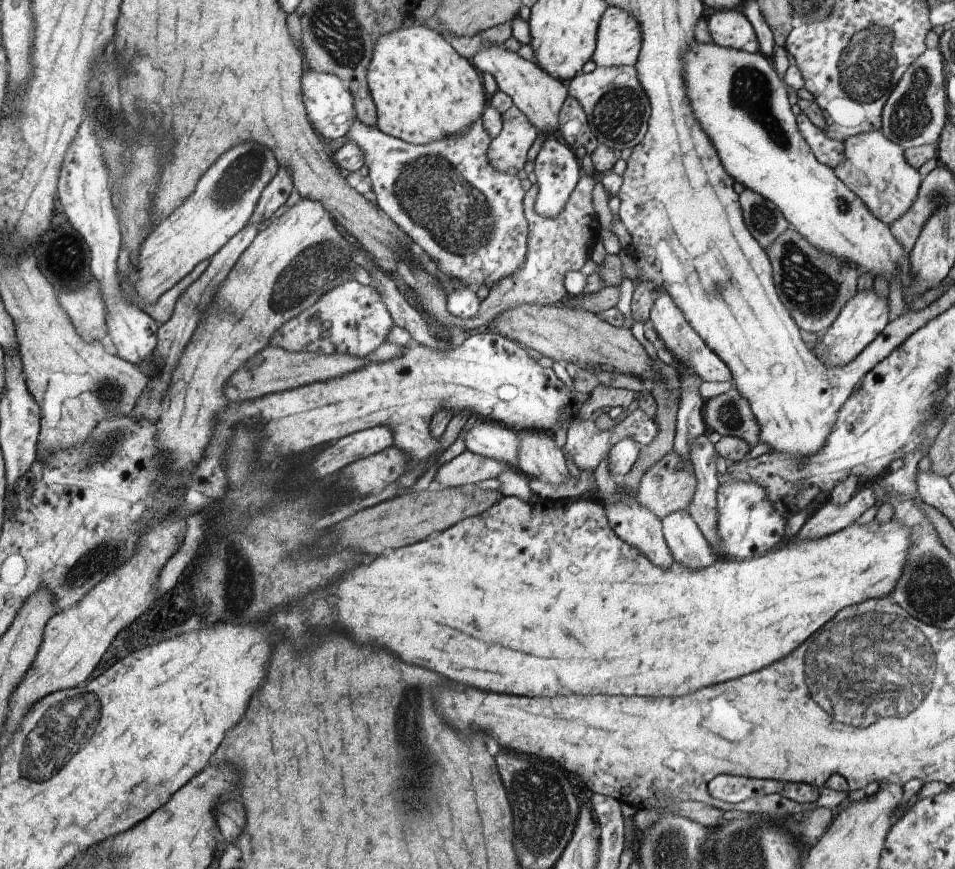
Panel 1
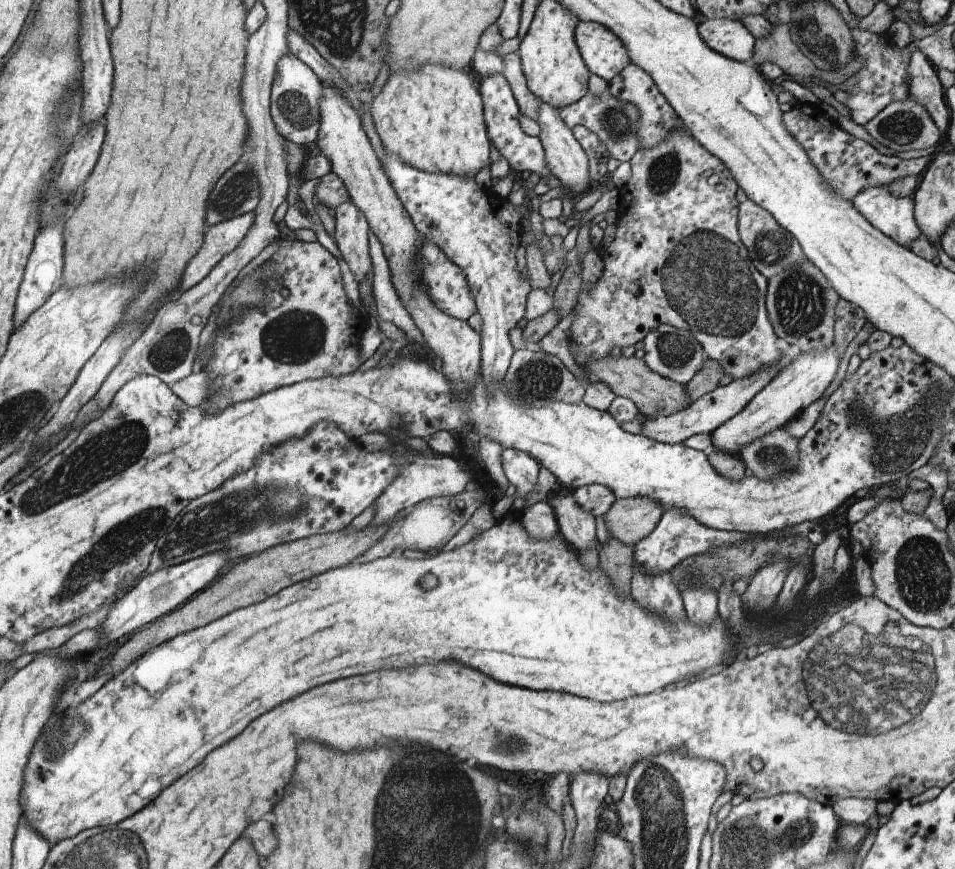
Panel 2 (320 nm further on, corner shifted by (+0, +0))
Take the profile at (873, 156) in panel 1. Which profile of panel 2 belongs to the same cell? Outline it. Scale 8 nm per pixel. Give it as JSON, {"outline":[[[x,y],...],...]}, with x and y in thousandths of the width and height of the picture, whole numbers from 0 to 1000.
{"outline":[[[930,213],[902,219],[891,231],[894,239],[904,246],[917,265],[947,285],[953,287],[954,281],[965,269],[956,247],[958,236],[956,227],[937,227],[932,223]]]}

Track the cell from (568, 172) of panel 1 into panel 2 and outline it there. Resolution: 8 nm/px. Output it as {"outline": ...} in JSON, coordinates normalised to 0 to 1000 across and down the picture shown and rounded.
{"outline":[[[513,84],[504,89],[503,108],[507,121],[507,138],[512,162],[532,184],[534,193],[543,200],[551,203],[561,198],[566,205],[578,201],[572,191],[571,175],[564,158],[556,158],[546,147],[543,137],[546,129],[530,89],[526,84]]]}

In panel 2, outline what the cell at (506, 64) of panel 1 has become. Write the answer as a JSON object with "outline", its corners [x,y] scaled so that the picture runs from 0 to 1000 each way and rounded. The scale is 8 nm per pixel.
{"outline":[[[565,119],[562,142],[565,144],[564,160],[571,175],[572,191],[575,198],[587,209],[588,215],[601,223],[617,221],[623,213],[617,201],[617,182],[606,161],[600,155],[600,148],[591,143],[585,132],[586,125]]]}

